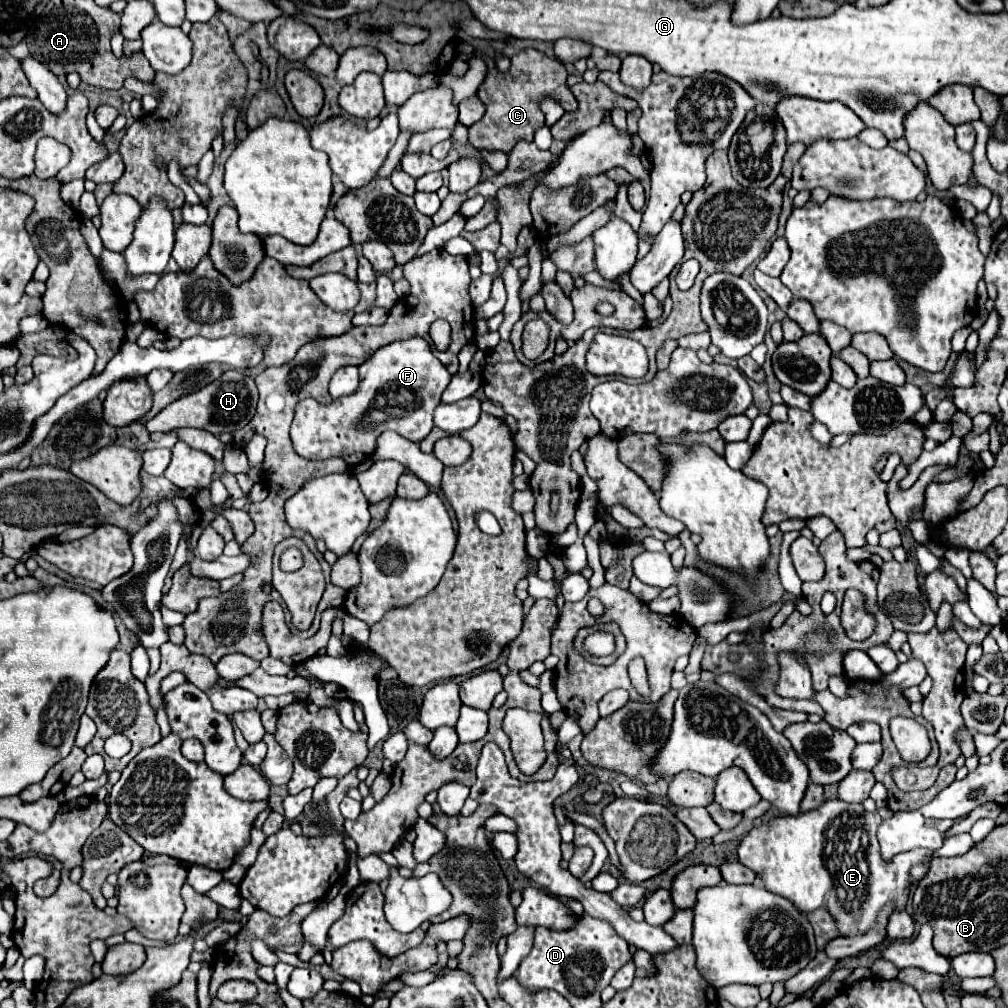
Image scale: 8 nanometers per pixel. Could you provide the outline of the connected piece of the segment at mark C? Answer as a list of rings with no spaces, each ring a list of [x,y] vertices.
[[[532,48],[518,52],[512,58],[512,66],[508,72],[498,72],[496,66],[488,66],[486,78],[480,84],[476,96],[484,102],[486,112],[482,120],[470,126],[470,142],[476,148],[484,150],[502,150],[510,152],[518,140],[534,140],[534,132],[544,126],[544,112],[540,110],[540,100],[550,96],[564,106],[566,112],[574,112],[578,108],[576,98],[568,92],[566,86],[566,68],[556,58],[548,58],[542,52]]]

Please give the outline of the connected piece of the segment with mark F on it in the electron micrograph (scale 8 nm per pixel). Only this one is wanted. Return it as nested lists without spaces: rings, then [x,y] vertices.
[[[412,336],[382,346],[360,364],[360,386],[356,394],[334,400],[328,406],[316,404],[312,398],[300,400],[290,430],[294,450],[302,458],[312,460],[340,456],[354,466],[374,454],[376,440],[384,430],[394,430],[408,440],[420,442],[434,427],[432,414],[448,384],[450,372],[430,352],[424,338]]]

